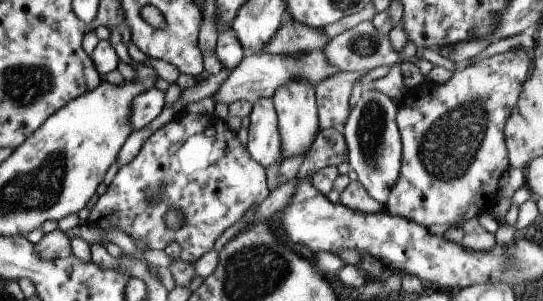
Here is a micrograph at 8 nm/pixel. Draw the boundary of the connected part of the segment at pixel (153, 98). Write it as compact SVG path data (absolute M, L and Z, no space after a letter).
M155 87L133 97L129 119L132 130L147 126L163 110L164 102L164 92Z

